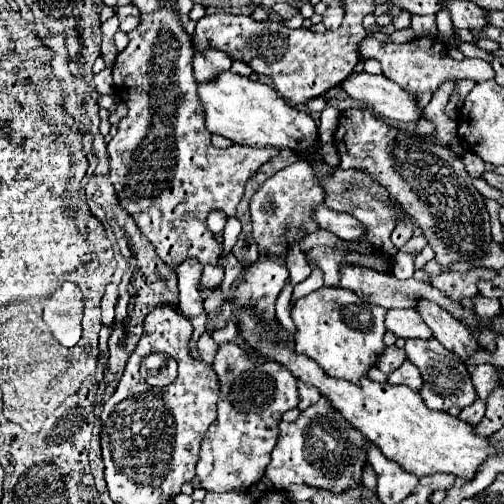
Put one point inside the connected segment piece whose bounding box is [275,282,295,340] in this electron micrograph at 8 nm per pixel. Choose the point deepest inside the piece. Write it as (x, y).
(283, 305)

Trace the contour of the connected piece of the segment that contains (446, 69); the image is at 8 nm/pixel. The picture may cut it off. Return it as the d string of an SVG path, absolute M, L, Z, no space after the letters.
M365 38L361 42L361 60L365 58L377 58L383 66L383 74L399 84L409 96L421 96L425 92L435 92L445 80L460 80L469 78L475 82L482 82L493 79L495 72L491 64L479 58L464 58L463 60L453 60L447 54L447 46L437 40L437 38L415 38L405 44L381 44L375 38Z

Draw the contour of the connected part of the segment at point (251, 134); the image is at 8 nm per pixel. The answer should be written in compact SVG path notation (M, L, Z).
M231 70L217 74L205 84L197 84L197 96L205 108L205 126L211 134L225 136L239 144L249 146L277 146L291 150L305 150L309 142L317 140L317 126L309 114L289 106L277 92L259 82Z

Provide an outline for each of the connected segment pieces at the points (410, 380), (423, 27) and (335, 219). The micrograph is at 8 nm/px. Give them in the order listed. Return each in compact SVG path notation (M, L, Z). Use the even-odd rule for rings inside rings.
M405 360L395 372L389 374L387 378L391 384L405 384L413 390L421 388L421 374L417 372L417 366L413 366L409 360Z
M411 16L411 28L415 30L415 36L437 36L435 28L435 16Z
M323 204L317 206L315 220L319 222L321 228L333 232L335 236L339 236L343 240L361 240L365 236L365 232L367 232L365 226L357 218L353 218L351 214L329 210Z

